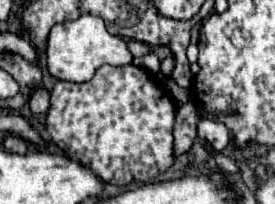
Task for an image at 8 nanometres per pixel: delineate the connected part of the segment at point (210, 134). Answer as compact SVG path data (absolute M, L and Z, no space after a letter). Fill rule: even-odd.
M202 119L198 123L198 141L206 147L214 147L216 151L222 151L228 141L230 141L230 131L226 129L224 123L218 123L218 121L208 121L208 119Z

